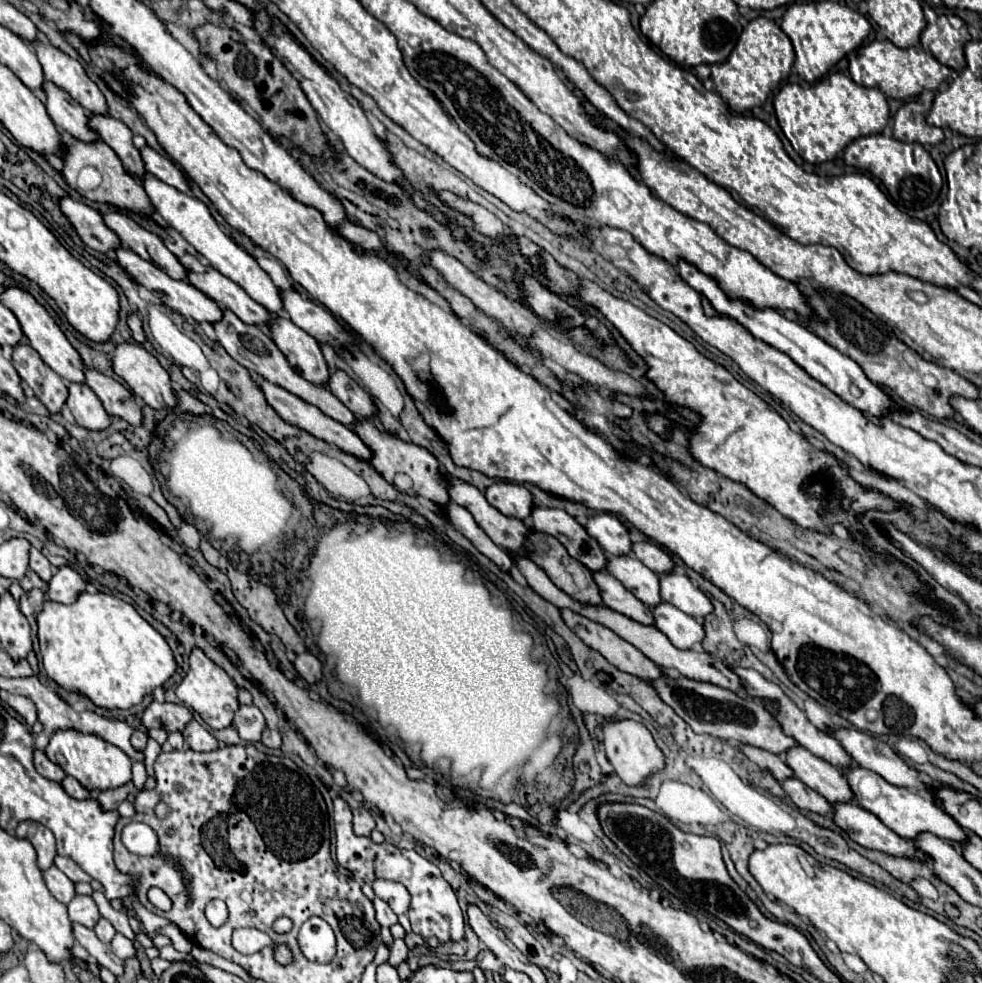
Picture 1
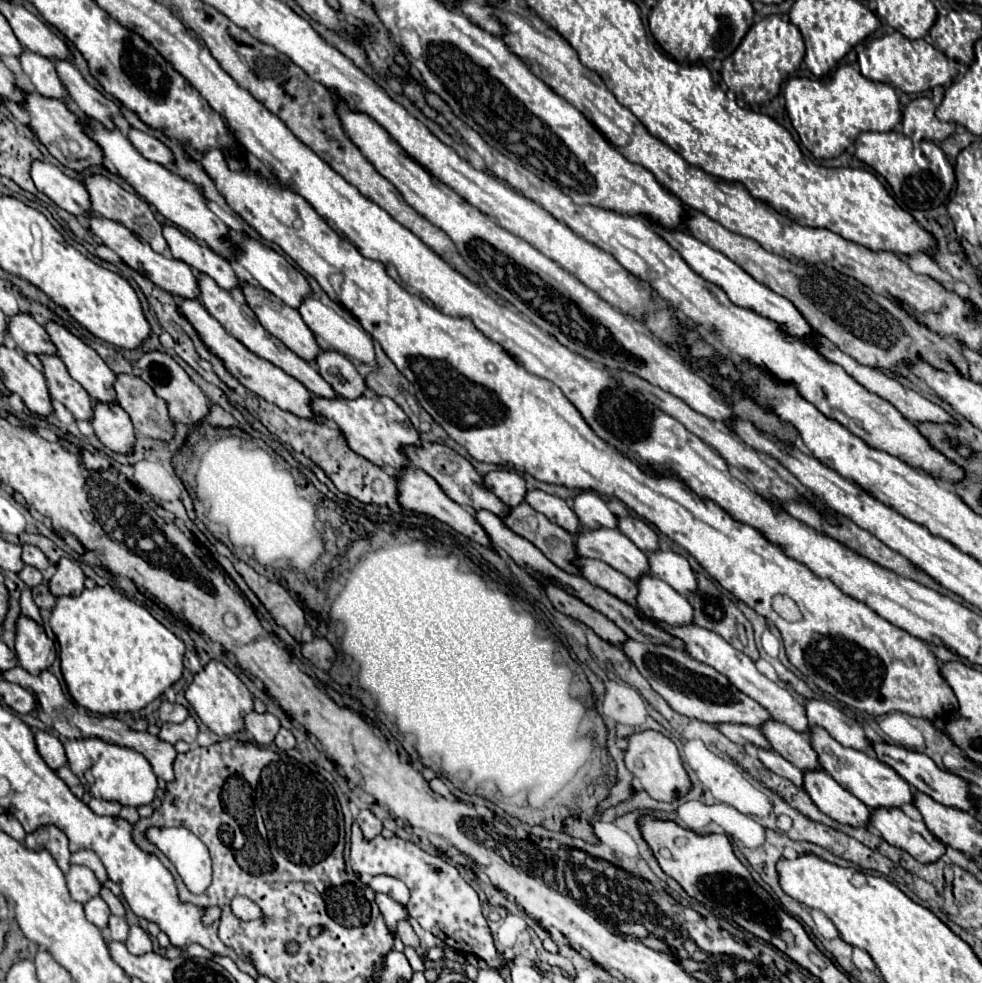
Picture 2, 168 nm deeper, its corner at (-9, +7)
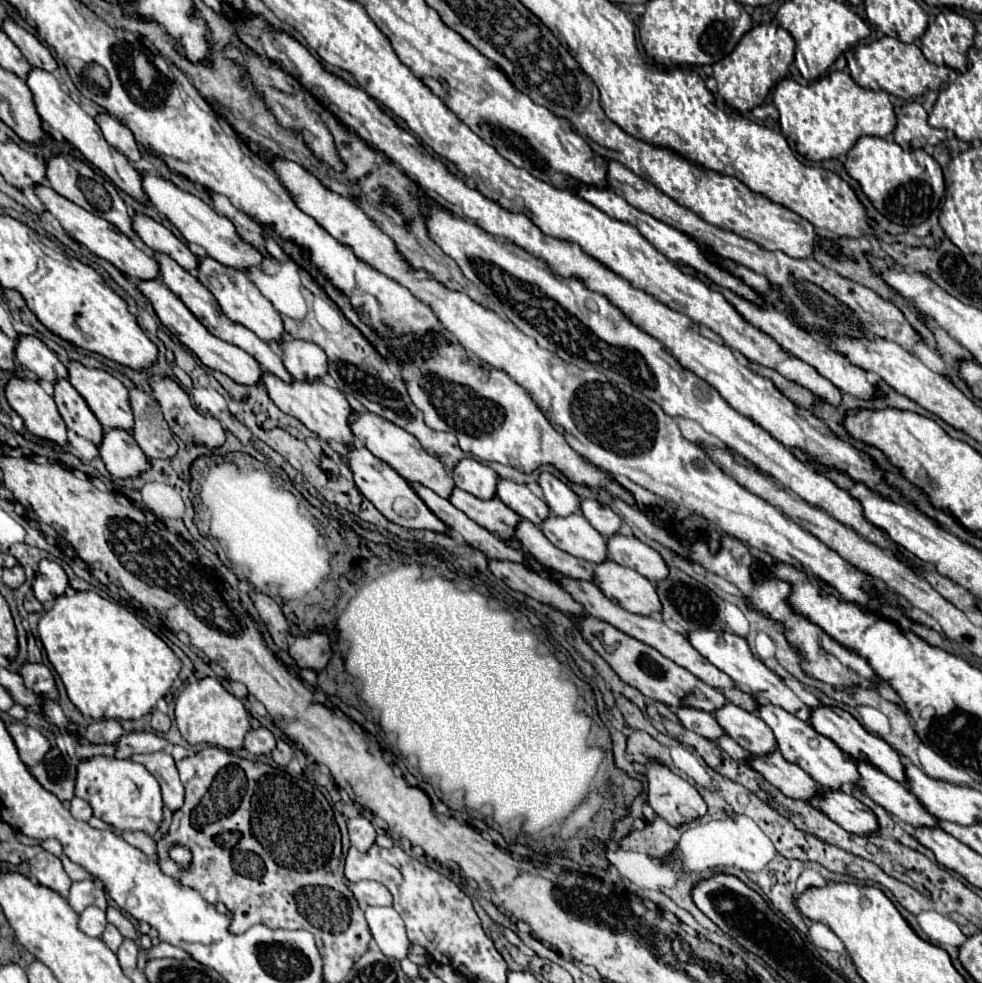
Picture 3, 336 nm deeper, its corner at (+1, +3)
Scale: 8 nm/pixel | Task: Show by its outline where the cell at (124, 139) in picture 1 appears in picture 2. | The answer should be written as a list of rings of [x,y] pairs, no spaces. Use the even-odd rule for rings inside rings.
[[[56,60],[56,70],[58,70],[58,76],[60,80],[64,82],[64,86],[68,88],[68,94],[70,98],[78,104],[78,108],[90,116],[92,120],[104,124],[108,130],[114,130],[116,124],[114,124],[114,118],[112,114],[122,114],[120,108],[110,100],[106,98],[104,94],[100,94],[96,88],[92,88],[84,78],[82,74],[74,68],[72,62],[62,62],[62,60]]]

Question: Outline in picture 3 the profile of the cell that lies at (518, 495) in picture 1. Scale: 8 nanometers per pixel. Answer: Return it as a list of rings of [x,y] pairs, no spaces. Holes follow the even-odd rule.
[[[464,458],[454,466],[452,480],[458,488],[462,488],[482,500],[488,500],[488,498],[494,498],[498,474],[490,466],[478,462],[474,458]]]

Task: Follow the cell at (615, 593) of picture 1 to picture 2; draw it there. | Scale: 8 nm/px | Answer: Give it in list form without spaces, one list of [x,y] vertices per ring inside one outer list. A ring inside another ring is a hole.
[[[580,558],[578,560],[580,572],[586,580],[590,580],[594,586],[610,592],[612,596],[634,604],[638,596],[638,584],[626,578],[624,574],[616,572],[612,566],[604,564],[602,560],[592,560],[592,558]]]

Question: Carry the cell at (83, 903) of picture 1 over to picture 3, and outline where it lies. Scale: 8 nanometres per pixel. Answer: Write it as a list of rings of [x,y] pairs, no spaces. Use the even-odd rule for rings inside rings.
[[[86,908],[82,914],[80,914],[80,922],[78,922],[78,928],[88,934],[88,936],[94,936],[94,938],[100,938],[104,928],[106,928],[106,914],[100,910],[100,908]]]

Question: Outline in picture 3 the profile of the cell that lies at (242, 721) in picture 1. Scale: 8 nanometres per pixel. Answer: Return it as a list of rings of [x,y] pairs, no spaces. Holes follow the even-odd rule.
[[[268,728],[250,730],[244,740],[244,748],[254,756],[270,756],[270,752],[276,748],[276,738]]]

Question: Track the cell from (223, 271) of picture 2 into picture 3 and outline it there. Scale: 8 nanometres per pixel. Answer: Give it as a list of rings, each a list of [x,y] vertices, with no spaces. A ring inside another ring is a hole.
[[[134,214],[132,218],[132,230],[136,232],[136,236],[154,252],[162,252],[166,256],[170,256],[172,260],[176,260],[184,270],[190,270],[192,274],[198,268],[198,258],[186,248],[186,244],[182,244],[168,228],[164,228],[160,222],[152,220],[146,214]]]

